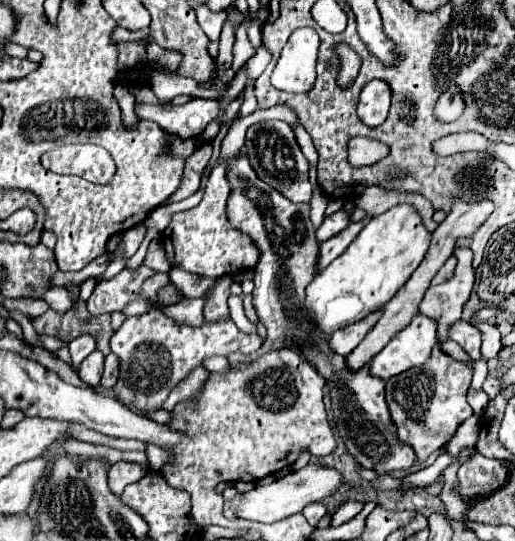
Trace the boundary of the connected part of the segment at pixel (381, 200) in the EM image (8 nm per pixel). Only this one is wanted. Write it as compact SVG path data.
M372 185L372 187L366 187L362 191L362 195L358 195L355 198L355 205L364 210L370 216L376 216L388 211L390 207L398 205L398 203L410 203L410 205L416 205L418 213L422 215L422 221L424 225L434 231L438 223L432 221L432 215L434 215L434 207L428 203L428 199L420 193L414 193L414 191L398 191L398 189L386 189L382 185Z

